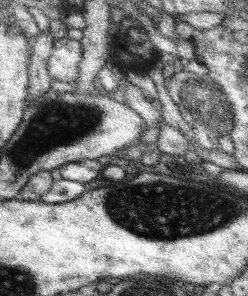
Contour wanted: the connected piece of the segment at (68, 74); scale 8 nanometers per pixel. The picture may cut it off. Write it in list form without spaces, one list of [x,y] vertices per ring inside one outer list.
[[[57,39],[53,41],[53,51],[45,61],[45,71],[53,81],[75,81],[77,63],[81,57],[81,45],[73,39]]]

